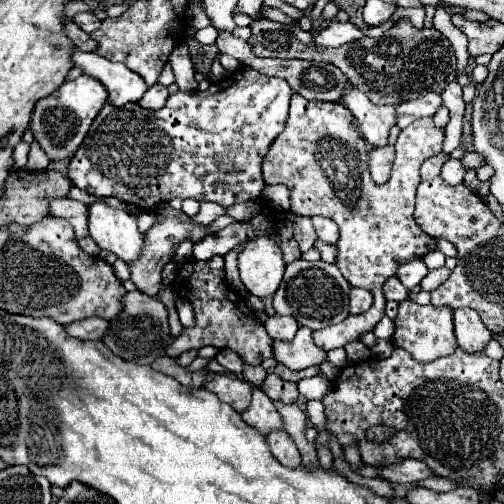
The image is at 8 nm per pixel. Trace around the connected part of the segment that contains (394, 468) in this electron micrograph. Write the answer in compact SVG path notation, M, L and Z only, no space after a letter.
M415 458L385 466L385 468L377 468L377 472L379 472L379 476L383 476L389 482L403 482L403 484L421 482L421 480L437 476L437 474L433 474L433 470L427 464L423 464L421 460L415 460Z

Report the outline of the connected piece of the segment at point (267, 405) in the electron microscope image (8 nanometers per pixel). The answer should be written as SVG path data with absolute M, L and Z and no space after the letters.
M259 388L253 390L253 400L241 416L249 426L257 428L261 434L269 434L273 428L283 428L277 408L273 406L271 398Z

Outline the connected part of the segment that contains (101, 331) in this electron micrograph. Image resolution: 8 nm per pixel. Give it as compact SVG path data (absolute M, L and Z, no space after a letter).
M85 318L73 324L65 326L69 330L69 336L81 338L81 340L101 340L109 328L109 322L103 318Z

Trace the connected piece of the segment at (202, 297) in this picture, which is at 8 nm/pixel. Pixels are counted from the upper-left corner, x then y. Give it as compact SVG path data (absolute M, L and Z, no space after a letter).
M215 256L207 262L197 260L183 260L177 266L177 278L173 282L173 290L191 302L195 310L195 326L189 330L183 330L183 334L167 348L167 356L175 358L187 350L199 350L203 346L215 346L215 348L229 348L243 356L247 364L261 364L263 358L273 356L273 340L265 332L265 326L255 318L253 310L245 304L241 296L237 296L227 284L225 284L225 270L223 270L223 258Z

